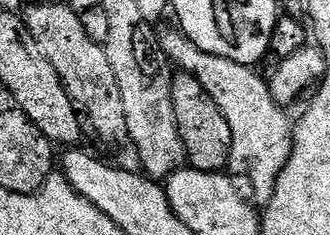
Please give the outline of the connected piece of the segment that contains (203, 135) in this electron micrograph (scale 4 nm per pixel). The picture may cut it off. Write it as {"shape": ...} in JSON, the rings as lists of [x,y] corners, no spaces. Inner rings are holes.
{"shape":[[[175,73],[172,84],[172,104],[176,112],[176,124],[184,140],[189,165],[205,173],[225,171],[230,165],[232,131],[220,108],[206,94],[197,79],[187,73]]]}

